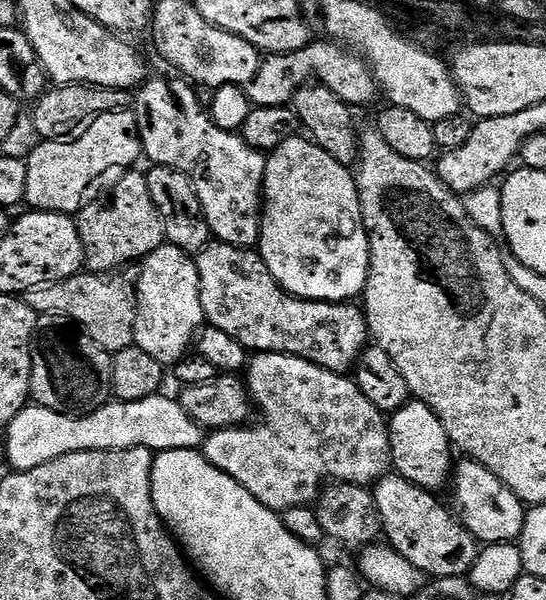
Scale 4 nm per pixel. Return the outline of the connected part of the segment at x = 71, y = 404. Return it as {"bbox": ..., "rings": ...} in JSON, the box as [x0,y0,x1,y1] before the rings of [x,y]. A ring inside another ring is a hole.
{"bbox":[31,314,112,414],"rings":[[[58,314],[37,317],[32,337],[32,392],[31,401],[59,414],[92,414],[108,405],[112,398],[112,355],[101,348],[76,322]]]}

